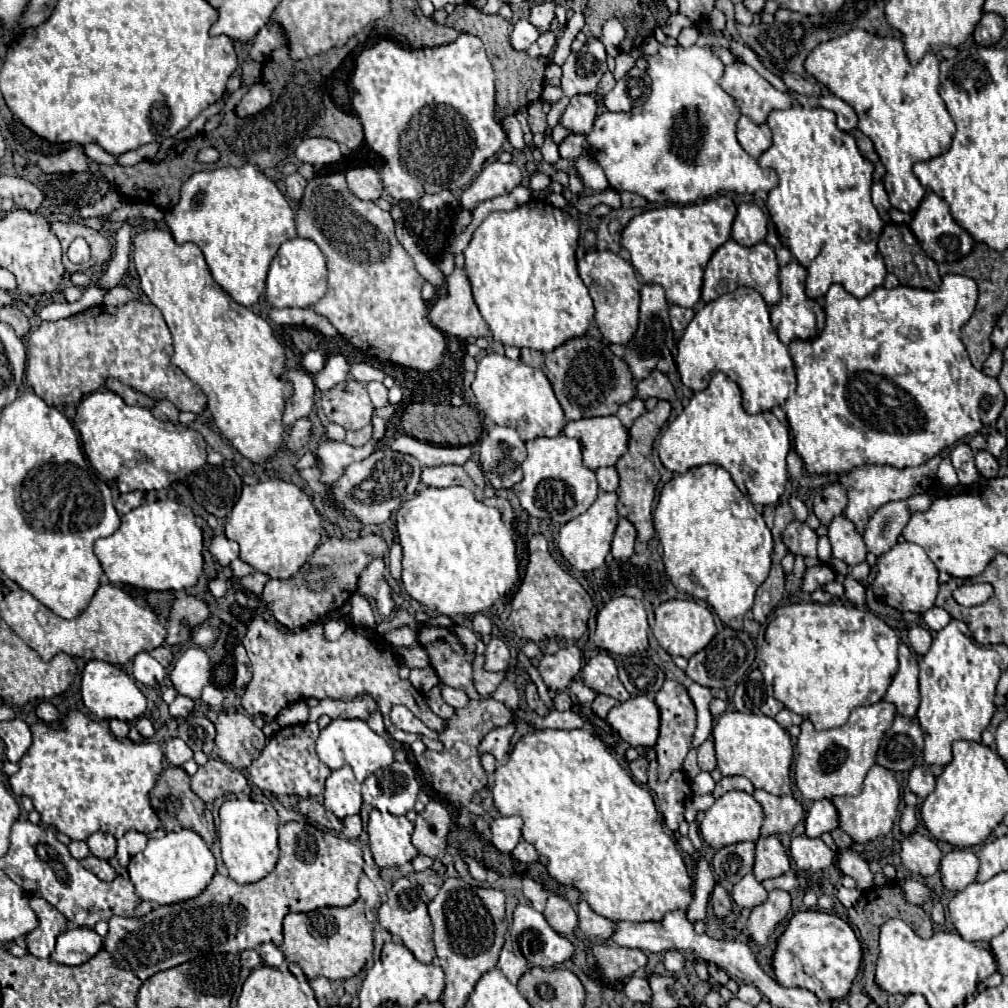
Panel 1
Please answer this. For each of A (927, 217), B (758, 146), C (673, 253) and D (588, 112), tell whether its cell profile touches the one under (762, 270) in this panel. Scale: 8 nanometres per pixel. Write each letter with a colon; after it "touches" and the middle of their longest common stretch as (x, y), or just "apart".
A: apart
B: apart
C: touches (707, 263)
D: apart

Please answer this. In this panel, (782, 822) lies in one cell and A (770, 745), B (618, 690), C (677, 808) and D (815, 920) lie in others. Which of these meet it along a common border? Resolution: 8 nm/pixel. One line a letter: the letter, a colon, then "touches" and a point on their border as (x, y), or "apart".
A: touches (772, 793)
B: apart
C: apart
D: apart

